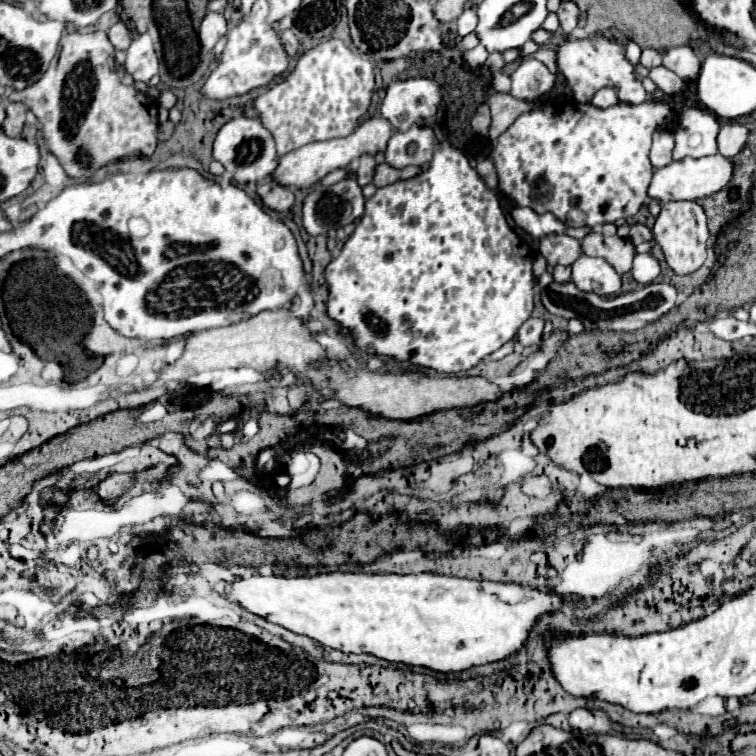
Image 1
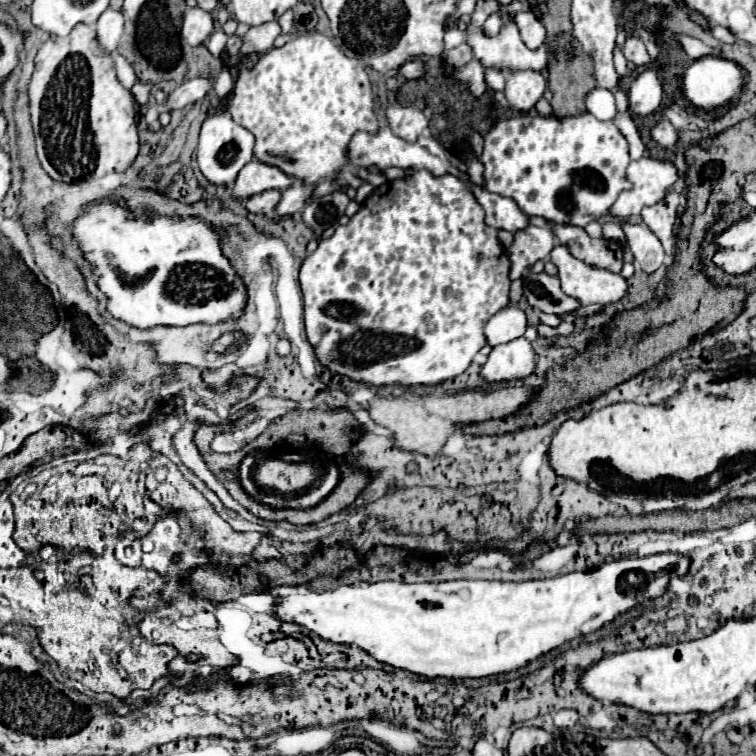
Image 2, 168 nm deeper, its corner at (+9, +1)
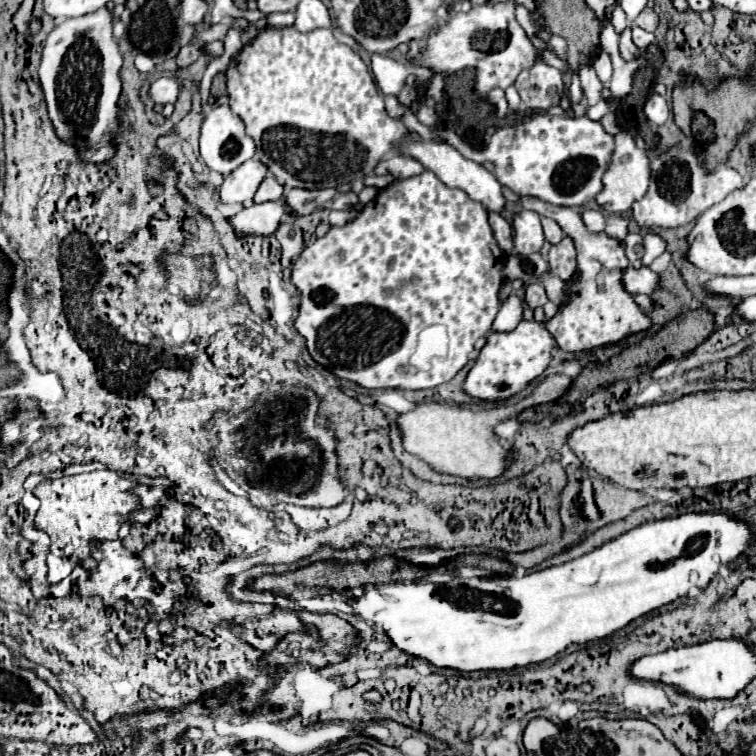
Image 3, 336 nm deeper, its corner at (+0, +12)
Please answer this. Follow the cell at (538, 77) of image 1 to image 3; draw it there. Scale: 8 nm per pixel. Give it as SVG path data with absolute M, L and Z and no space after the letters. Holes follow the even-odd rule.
M541 60L517 76L515 88L523 104L531 110L549 110L551 106L559 106L561 96L565 94L561 72Z

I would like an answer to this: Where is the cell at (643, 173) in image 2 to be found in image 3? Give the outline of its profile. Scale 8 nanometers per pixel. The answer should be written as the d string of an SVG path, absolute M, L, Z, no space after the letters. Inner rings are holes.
M621 130L615 136L615 142L617 142L617 148L615 148L613 162L603 178L605 188L601 194L597 194L595 200L599 206L603 206L603 210L619 214L619 212L627 212L635 200L641 200L647 194L649 180L651 180L651 158L643 148L635 146L635 138L627 130Z

